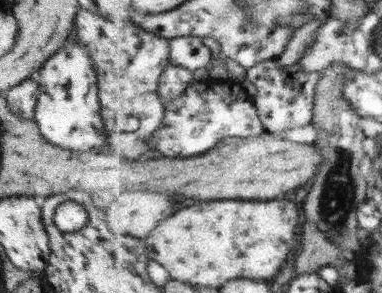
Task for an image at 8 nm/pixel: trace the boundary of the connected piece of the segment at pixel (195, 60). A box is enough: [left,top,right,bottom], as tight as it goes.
[170,37,210,72]

